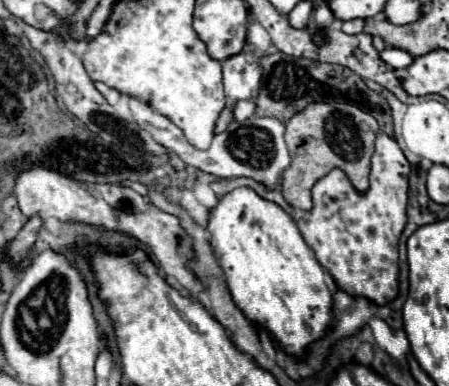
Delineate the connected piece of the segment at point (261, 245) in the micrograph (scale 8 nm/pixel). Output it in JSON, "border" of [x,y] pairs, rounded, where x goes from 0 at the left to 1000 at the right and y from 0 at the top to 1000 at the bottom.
{"border":[[[528,484],[488,510],[483,531],[470,541],[461,598],[470,604],[470,635],[506,718],[506,738],[523,790],[546,811],[559,837],[595,852],[644,920],[675,925],[684,889],[719,873],[724,852],[742,842],[742,769],[737,749],[728,744],[719,692],[679,630],[648,557],[635,552],[617,526],[577,510],[563,490]]]}

